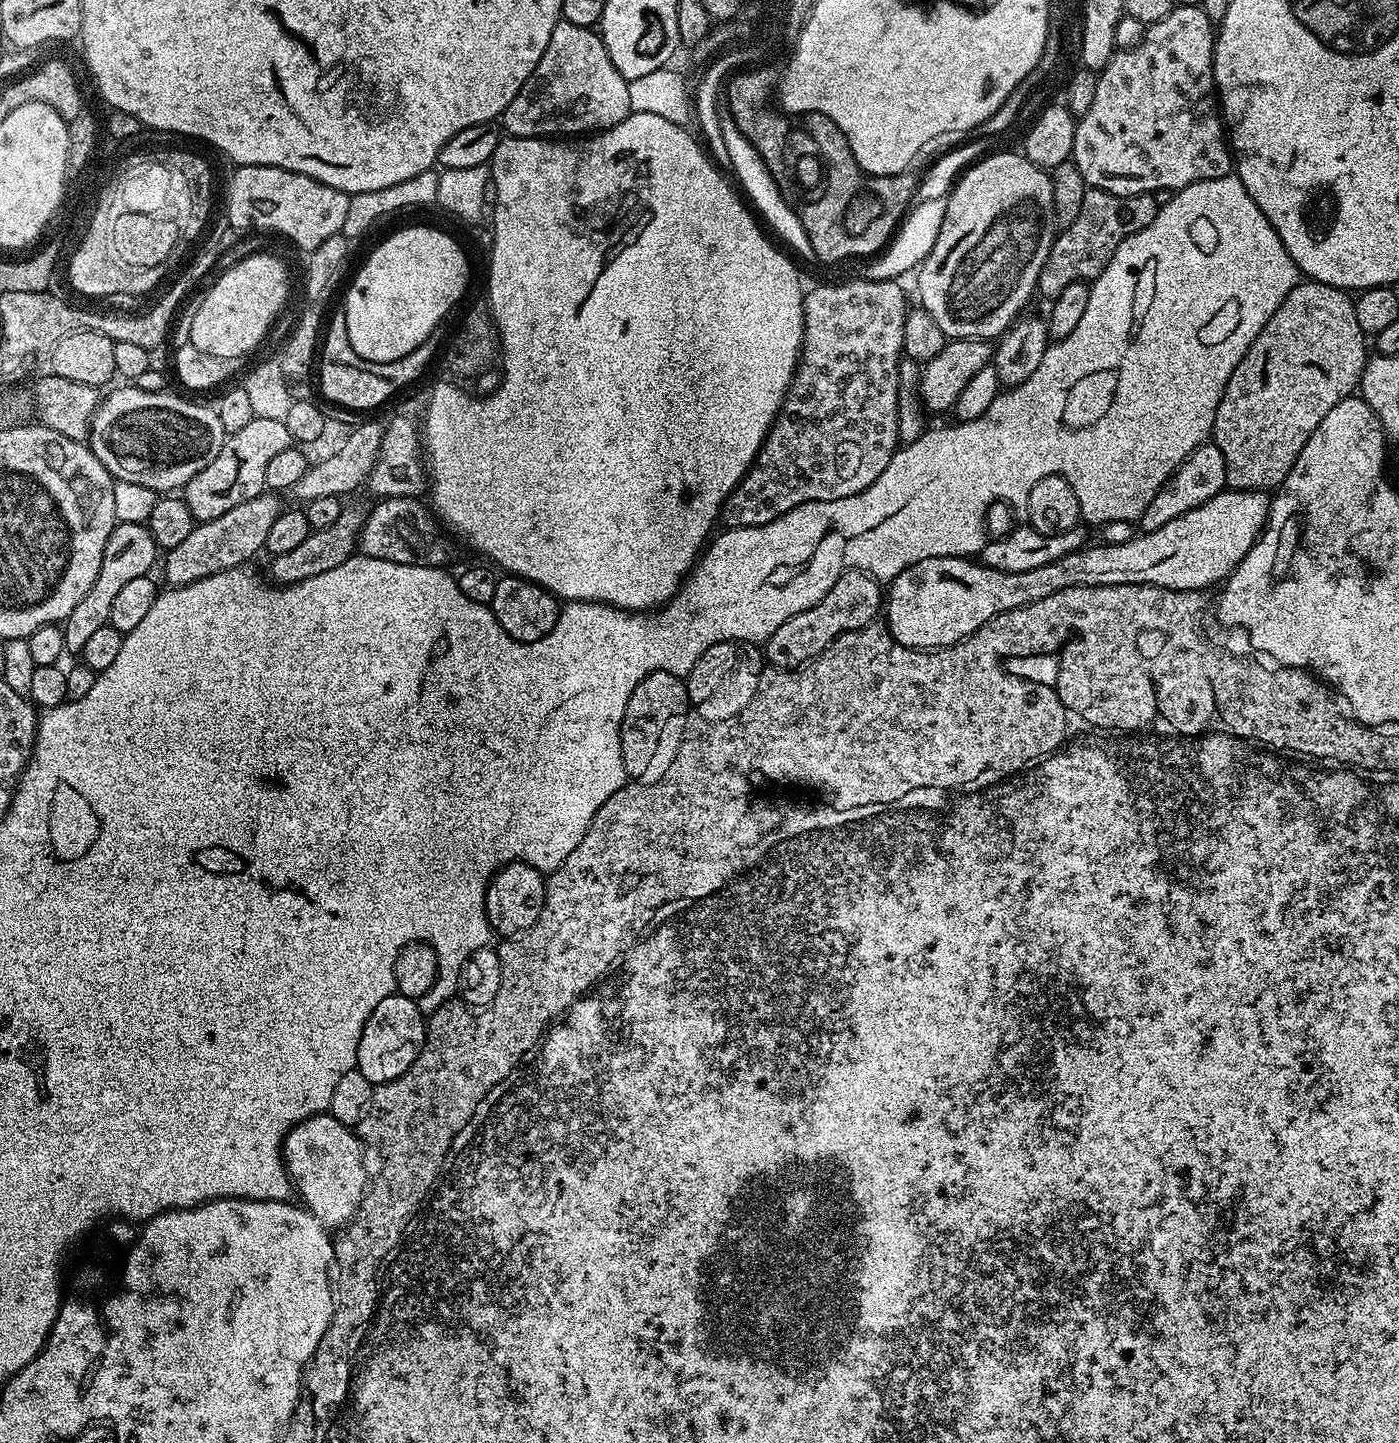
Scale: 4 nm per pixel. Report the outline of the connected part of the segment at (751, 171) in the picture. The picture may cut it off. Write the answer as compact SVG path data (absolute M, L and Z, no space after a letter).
M724 110L721 111L720 116L723 140L726 142L726 152L730 156L730 168L731 171L736 171L736 176L740 179L741 185L739 184L739 187L742 189L742 192L742 187L744 187L745 193L743 192L743 195L747 197L751 207L758 213L759 219L763 221L769 229L772 227L773 230L789 244L787 247L791 249L801 261L803 261L802 259L811 261L813 254L812 247L810 246L810 238L806 238L806 230L802 226L802 222L798 222L794 210L782 198L782 194L776 185L776 176L769 172L768 168L762 162L760 155L754 150L754 146L750 146L750 142L742 134L742 130L738 130L738 122L734 122L734 118L731 114Z

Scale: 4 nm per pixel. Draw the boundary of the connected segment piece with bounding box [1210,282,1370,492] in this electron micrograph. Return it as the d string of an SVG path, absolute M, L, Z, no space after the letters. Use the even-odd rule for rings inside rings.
M1301 282L1296 285L1294 290L1290 290L1290 294L1286 294L1282 306L1278 306L1278 310L1274 310L1270 322L1266 322L1266 326L1262 326L1262 334L1258 334L1258 338L1254 338L1254 342L1250 346L1250 350L1246 350L1242 362L1238 362L1238 366L1234 366L1234 374L1230 374L1230 382L1226 382L1226 390L1218 402L1214 422L1210 425L1211 443L1216 444L1225 458L1227 487L1237 492L1268 492L1279 488L1284 483L1286 474L1290 474L1298 454L1302 454L1302 446L1306 446L1310 434L1314 430L1318 430L1318 422L1322 422L1322 418L1326 418L1326 414L1330 414L1330 410L1334 410L1334 406L1338 406L1338 402L1349 399L1359 389L1360 380L1364 376L1364 365L1368 363L1369 359L1369 341L1365 337L1362 326L1358 326L1358 317L1354 315L1353 297L1345 289L1335 288L1332 284Z

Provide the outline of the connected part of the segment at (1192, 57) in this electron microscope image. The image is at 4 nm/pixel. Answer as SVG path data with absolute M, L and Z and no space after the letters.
M1184 4L1173 7L1166 18L1162 18L1157 24L1145 27L1142 42L1138 42L1133 48L1121 48L1110 58L1110 62L1101 68L1096 78L1094 90L1094 102L1090 102L1090 110L1079 117L1076 122L1074 134L1074 146L1072 147L1071 160L1076 163L1082 174L1085 184L1089 189L1101 188L1104 192L1118 194L1119 196L1137 196L1143 192L1153 194L1163 188L1179 190L1190 186L1194 182L1213 180L1229 175L1234 168L1234 157L1230 151L1229 141L1226 139L1226 125L1218 111L1218 96L1216 80L1214 79L1214 66L1212 65L1212 52L1216 49L1216 32L1214 22L1205 14L1203 7L1192 4Z

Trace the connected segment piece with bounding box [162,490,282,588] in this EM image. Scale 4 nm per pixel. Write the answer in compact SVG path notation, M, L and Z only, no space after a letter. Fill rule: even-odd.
M265 490L259 496L250 498L246 502L242 502L238 506L234 506L234 510L226 510L226 514L222 514L222 518L214 518L197 523L194 530L190 530L186 542L182 542L178 546L167 549L165 558L162 560L162 568L164 564L164 576L169 581L169 585L181 588L195 580L206 578L210 574L218 574L225 572L231 568L238 568L247 565L251 556L256 556L262 552L264 543L266 542L266 533L269 532L270 526L274 526L274 518L278 518L282 511L280 505L281 497L273 494L271 491Z

